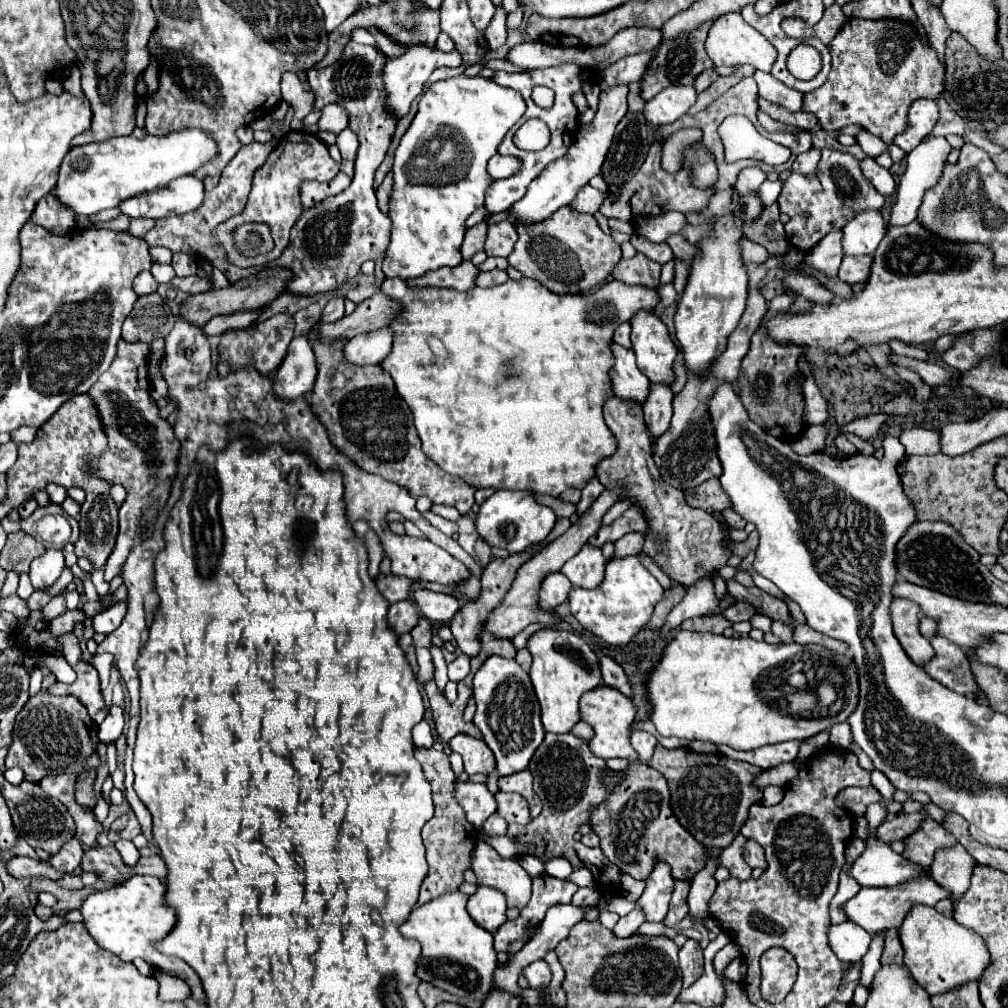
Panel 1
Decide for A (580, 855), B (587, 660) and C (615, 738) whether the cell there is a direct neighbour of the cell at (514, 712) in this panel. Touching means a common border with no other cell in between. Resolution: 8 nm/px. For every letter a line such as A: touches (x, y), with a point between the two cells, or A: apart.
A: touches (535, 749)
B: touches (537, 701)
C: apart

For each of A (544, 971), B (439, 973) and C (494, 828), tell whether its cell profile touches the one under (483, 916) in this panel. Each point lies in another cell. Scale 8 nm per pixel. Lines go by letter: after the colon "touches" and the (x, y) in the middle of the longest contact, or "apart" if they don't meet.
A: apart
B: touches (474, 920)
C: apart

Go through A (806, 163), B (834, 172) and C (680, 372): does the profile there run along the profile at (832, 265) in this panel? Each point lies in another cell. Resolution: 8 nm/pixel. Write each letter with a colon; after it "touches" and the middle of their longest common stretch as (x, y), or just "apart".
A: apart
B: touches (822, 238)
C: apart

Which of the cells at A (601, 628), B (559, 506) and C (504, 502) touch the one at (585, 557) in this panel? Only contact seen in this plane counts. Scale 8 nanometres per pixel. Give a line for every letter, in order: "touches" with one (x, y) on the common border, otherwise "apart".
A: touches (597, 585)
B: apart
C: apart

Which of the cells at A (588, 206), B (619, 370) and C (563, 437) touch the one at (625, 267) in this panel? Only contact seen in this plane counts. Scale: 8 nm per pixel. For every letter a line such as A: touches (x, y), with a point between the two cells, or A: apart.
A: apart
B: apart
C: touches (634, 284)

